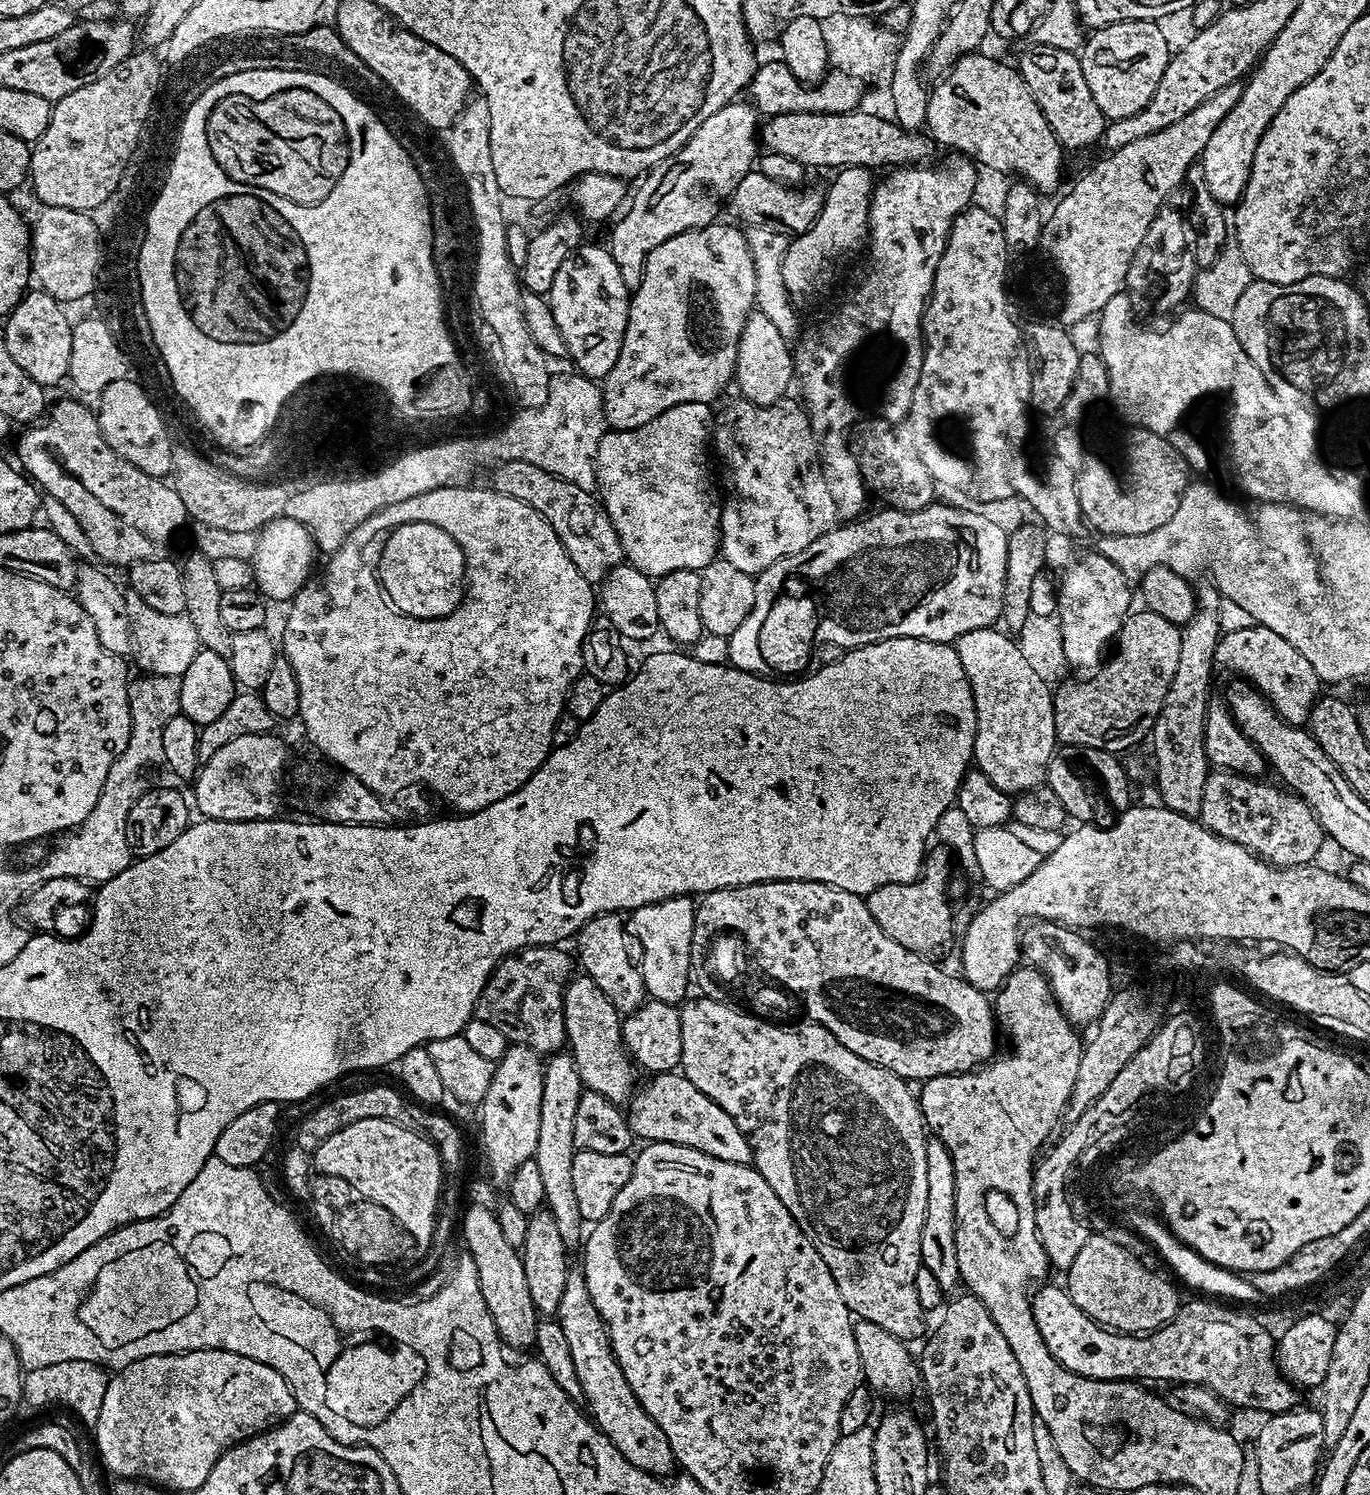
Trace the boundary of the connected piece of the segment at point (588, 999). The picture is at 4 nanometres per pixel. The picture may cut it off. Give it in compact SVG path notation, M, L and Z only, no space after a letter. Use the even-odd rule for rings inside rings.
M583 974L573 975L564 985L562 1007L566 1044L576 1064L581 1085L589 1092L597 1092L602 1094L602 1098L623 1105L633 1091L632 1083L636 1080L637 1069L624 1046L622 1014L614 1010L610 998L598 990L598 982Z

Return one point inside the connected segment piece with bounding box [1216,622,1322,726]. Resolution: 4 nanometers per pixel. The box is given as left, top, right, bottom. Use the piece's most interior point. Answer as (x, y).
(1264, 659)

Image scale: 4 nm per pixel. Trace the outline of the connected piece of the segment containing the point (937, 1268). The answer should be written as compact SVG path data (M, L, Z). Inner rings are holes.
M929 1139L926 1146L926 1218L922 1222L920 1263L934 1274L938 1286L950 1290L961 1283L956 1245L956 1211L954 1210L954 1164L940 1140Z

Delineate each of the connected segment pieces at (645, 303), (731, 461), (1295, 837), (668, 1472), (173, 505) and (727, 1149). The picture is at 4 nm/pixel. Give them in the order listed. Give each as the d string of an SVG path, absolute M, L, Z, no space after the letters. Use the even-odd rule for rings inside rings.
M713 222L695 228L686 230L658 246L646 258L644 263L644 277L642 282L630 296L628 306L628 321L626 322L626 334L622 338L622 350L618 354L618 362L614 362L614 370L605 376L602 381L602 391L604 393L604 419L609 429L617 432L625 432L631 428L641 428L646 426L658 414L670 410L679 404L707 404L713 403L712 399L723 390L727 384L731 385L736 371L736 355L738 354L738 338L742 338L742 326L746 326L746 318L754 310L756 302L756 287L754 286L754 258L750 254L750 246L746 242L744 232L736 229L735 223L720 224Z
M736 398L736 401L721 416L719 413L718 419L715 421L715 444L716 452L720 455L720 464L724 467L724 488L728 491L725 496L722 496L722 507L720 508L720 546L718 552L722 559L730 562L730 566L735 566L737 570L742 570L746 574L757 577L770 566L774 566L774 562L778 562L782 558L790 558L790 554L798 554L798 550L806 550L806 546L810 546L810 542L818 542L818 538L822 538L822 534L826 534L832 528L837 527L838 511L836 503L826 486L818 438L812 432L812 424L808 420L808 413L803 403L796 401L795 404L792 398L785 398L779 400L777 404L758 406L749 400Z
M1209 771L1206 790L1202 790L1202 810L1198 817L1200 825L1230 842L1238 842L1238 846L1255 852L1261 860L1265 860L1267 864L1275 864L1278 868L1293 868L1299 864L1313 863L1320 847L1326 844L1324 828L1301 796L1280 788L1267 784L1264 778L1244 776L1241 772Z
M569 1271L566 1290L562 1290L562 1302L555 1319L559 1320L566 1333L574 1370L578 1373L578 1382L582 1382L583 1403L592 1423L602 1434L606 1434L606 1438L610 1438L610 1442L614 1442L614 1446L618 1446L618 1454L622 1454L630 1466L651 1476L671 1477L677 1467L676 1456L670 1450L670 1442L666 1434L662 1434L658 1422L654 1422L654 1418L646 1414L642 1402L634 1398L634 1390L630 1390L630 1382L626 1382L626 1374L622 1374L622 1366L612 1349L608 1330L598 1314L598 1306L594 1306L590 1298L583 1271Z
M60 400L57 404L55 401L43 422L21 432L24 433L20 436L19 467L41 489L58 498L74 514L97 557L105 565L131 566L143 560L161 559L167 553L164 551L179 538L180 527L189 523L186 506L182 506L182 498L178 498L171 483L138 470L138 466L126 462L126 458L117 454L106 442L96 420L96 412L86 405L79 404L76 400Z
M662 1072L651 1077L652 1080L640 1093L627 1101L626 1115L633 1137L644 1142L658 1144L677 1144L722 1158L722 1162L752 1164L750 1142L738 1130L738 1122L718 1106L698 1086L694 1086L686 1077L676 1072ZM637 1095L637 1096L636 1096ZM636 1096L636 1097L635 1097Z

